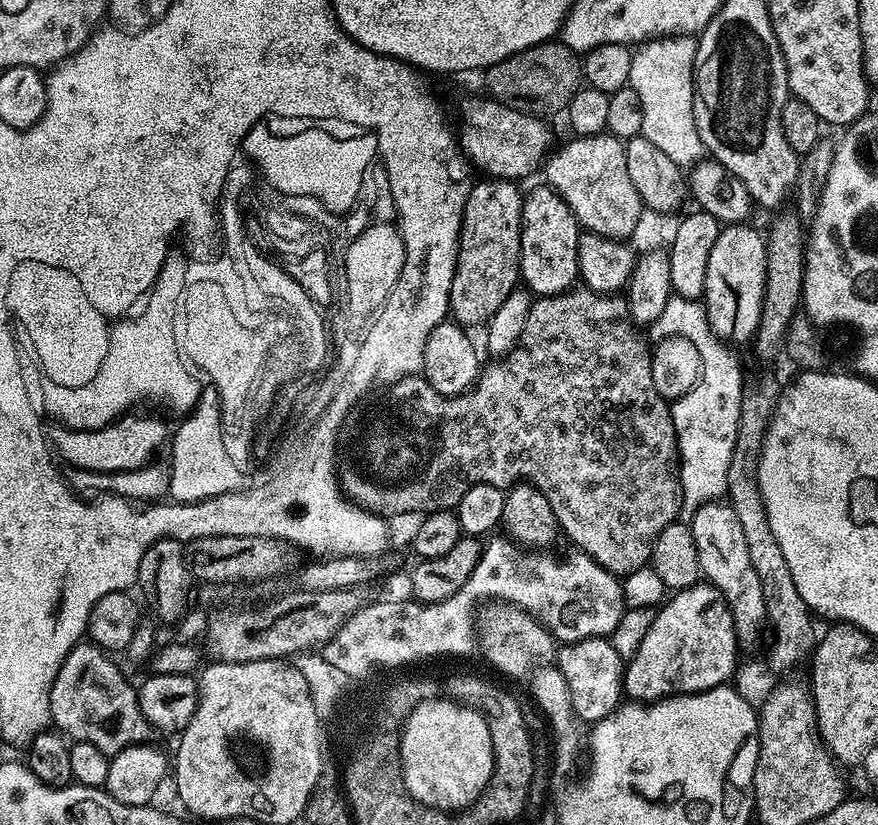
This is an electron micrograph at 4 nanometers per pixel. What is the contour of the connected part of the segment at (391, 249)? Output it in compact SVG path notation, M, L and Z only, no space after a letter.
M373 221L363 232L349 241L344 260L344 274L348 296L347 307L355 316L371 317L379 311L405 264L405 243L399 227L391 221Z

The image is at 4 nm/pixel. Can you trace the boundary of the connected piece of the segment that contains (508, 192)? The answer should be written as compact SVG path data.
M480 178L468 189L460 223L456 269L448 295L450 316L461 326L487 325L489 318L521 283L520 231L525 197L510 180Z

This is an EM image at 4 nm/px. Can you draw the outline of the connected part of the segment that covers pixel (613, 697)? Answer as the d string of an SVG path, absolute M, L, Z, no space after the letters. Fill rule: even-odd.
M591 636L573 644L563 645L556 653L554 664L559 668L570 688L570 697L576 710L576 717L585 725L594 726L599 720L606 719L620 707L626 664L621 660L618 650L614 650L611 639Z

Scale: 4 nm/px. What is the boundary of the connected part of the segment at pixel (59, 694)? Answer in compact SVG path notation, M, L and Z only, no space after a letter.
M81 642L70 650L68 657L62 662L58 674L52 683L50 690L50 710L52 711L51 723L65 737L73 741L81 740L90 742L90 746L98 746L98 750L115 754L128 747L143 741L147 732L150 732L150 725L144 719L140 709L140 698L137 689L132 688L130 681L124 677L124 672L115 664L113 657L105 652L103 648L91 642Z

